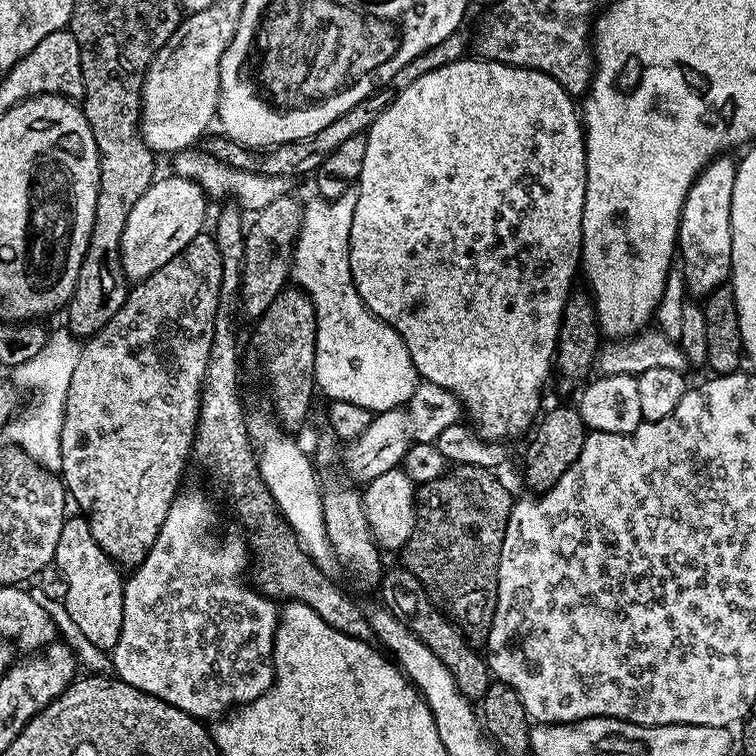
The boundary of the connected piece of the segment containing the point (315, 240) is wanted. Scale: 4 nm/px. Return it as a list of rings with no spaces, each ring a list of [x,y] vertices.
[[[355,187],[346,190],[333,200],[313,198],[304,204],[304,217],[300,223],[300,233],[296,239],[296,251],[292,254],[291,279],[295,287],[314,302],[316,311],[316,353],[314,354],[314,374],[316,386],[325,392],[328,400],[354,402],[367,412],[379,414],[407,405],[418,383],[416,367],[406,350],[406,342],[386,322],[378,320],[374,313],[362,302],[350,274],[350,222],[354,222],[354,206],[358,202]]]

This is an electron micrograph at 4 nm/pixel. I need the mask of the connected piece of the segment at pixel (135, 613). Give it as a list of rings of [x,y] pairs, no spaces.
[[[184,490],[177,495],[176,501],[170,506],[170,514],[166,514],[166,522],[162,522],[162,530],[158,530],[158,538],[154,546],[150,546],[144,561],[131,569],[130,575],[124,582],[122,634],[110,653],[111,667],[119,679],[146,694],[154,694],[154,698],[162,698],[162,702],[170,702],[170,706],[178,706],[178,710],[197,718],[223,717],[245,704],[253,704],[259,696],[268,692],[272,681],[276,678],[276,668],[272,665],[272,651],[276,641],[276,626],[280,623],[281,609],[275,599],[265,596],[253,585],[252,589],[244,581],[244,571],[247,568],[249,571],[250,568],[250,544],[243,535],[241,536],[236,532],[223,532],[220,529],[220,512],[216,509],[215,502],[206,493]]]

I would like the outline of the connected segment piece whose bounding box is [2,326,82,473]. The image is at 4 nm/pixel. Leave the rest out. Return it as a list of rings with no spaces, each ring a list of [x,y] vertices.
[[[67,327],[49,331],[46,346],[30,358],[30,362],[22,362],[22,366],[11,369],[10,380],[17,389],[32,392],[32,405],[12,417],[3,425],[2,432],[9,445],[15,446],[26,453],[35,464],[47,468],[49,472],[59,473],[62,466],[62,450],[60,435],[66,410],[66,390],[70,390],[70,374],[78,367],[78,354],[82,347],[81,341],[68,331]]]

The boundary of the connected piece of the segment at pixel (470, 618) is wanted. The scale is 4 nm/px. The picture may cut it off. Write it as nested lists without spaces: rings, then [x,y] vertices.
[[[458,464],[447,474],[439,476],[434,482],[419,485],[416,529],[402,549],[402,555],[404,555],[404,560],[402,560],[403,567],[408,568],[410,574],[414,574],[414,578],[418,578],[422,582],[422,586],[426,590],[428,597],[435,602],[436,607],[439,608],[452,623],[458,626],[460,633],[464,635],[465,638],[468,639],[469,644],[473,646],[487,645],[490,626],[494,622],[494,610],[498,602],[498,562],[502,554],[502,538],[506,538],[506,526],[508,525],[508,519],[512,513],[512,505],[514,503],[514,495],[512,496],[511,490],[495,475],[497,475],[497,473],[491,468],[479,468],[476,465]]]

